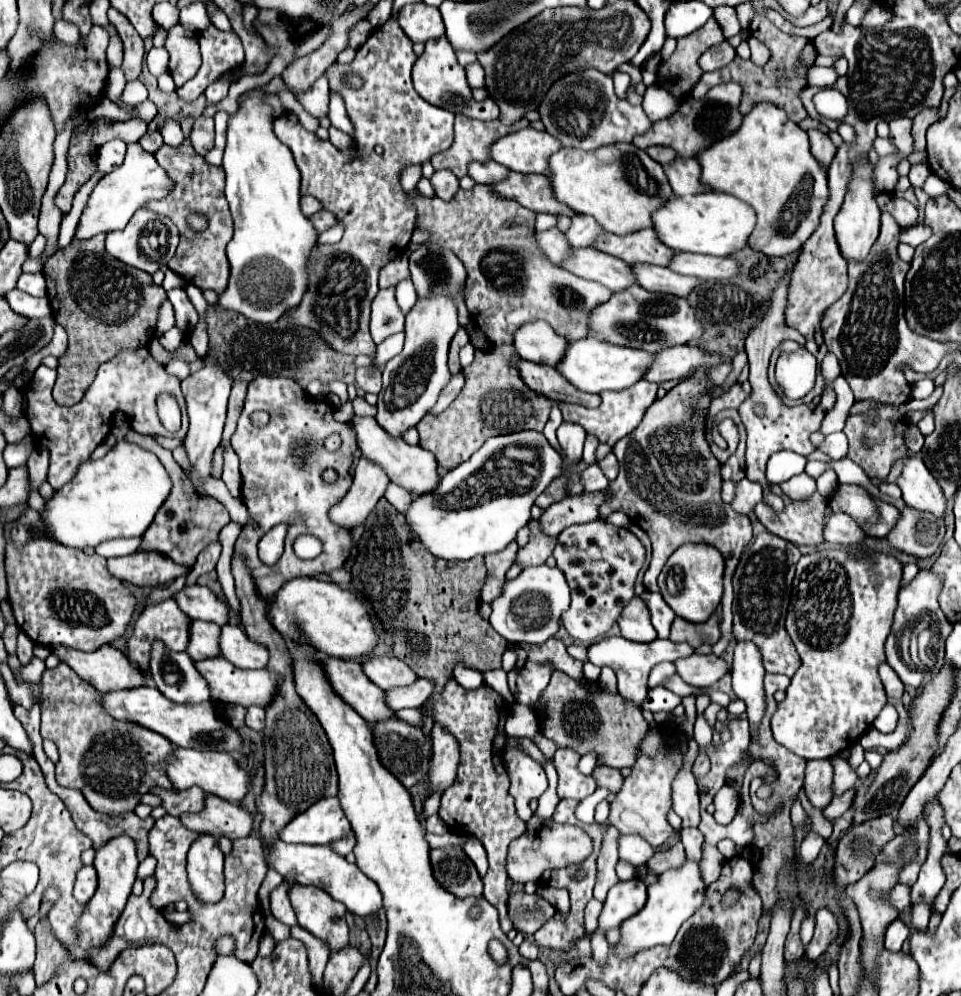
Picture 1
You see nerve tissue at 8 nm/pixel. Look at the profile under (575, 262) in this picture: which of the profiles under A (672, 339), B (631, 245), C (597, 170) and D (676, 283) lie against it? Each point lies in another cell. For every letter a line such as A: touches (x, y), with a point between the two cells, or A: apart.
A: touches (625, 288)
B: touches (612, 255)
C: apart
D: touches (634, 274)

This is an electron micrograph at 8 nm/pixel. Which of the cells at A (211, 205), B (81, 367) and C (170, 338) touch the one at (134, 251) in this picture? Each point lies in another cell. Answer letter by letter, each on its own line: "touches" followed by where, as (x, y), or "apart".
A: touches (151, 210)
B: touches (121, 260)
C: apart

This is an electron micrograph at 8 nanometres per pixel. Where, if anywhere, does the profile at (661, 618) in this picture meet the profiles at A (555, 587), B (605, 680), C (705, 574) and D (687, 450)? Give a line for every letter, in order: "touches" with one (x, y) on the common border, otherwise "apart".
A: apart
B: apart
C: touches (667, 604)
D: touches (652, 591)

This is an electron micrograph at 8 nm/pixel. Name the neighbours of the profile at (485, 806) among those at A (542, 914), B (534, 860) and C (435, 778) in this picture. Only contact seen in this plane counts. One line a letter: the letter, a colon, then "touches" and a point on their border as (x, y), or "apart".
A: touches (507, 911)
B: touches (507, 851)
C: touches (458, 752)

